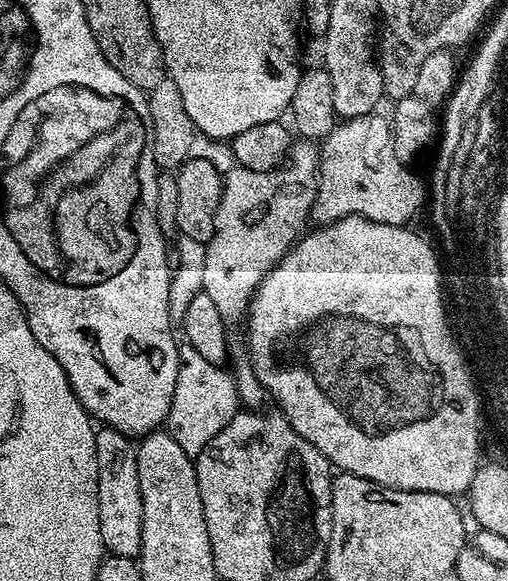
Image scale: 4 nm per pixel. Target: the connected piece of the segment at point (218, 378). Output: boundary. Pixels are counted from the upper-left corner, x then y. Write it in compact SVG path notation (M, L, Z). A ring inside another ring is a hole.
M183 343L178 349L178 373L176 374L176 390L172 394L172 406L166 415L165 431L184 450L196 458L232 422L232 418L240 411L237 394L237 382L229 371L225 372L222 364L208 362L191 344Z

